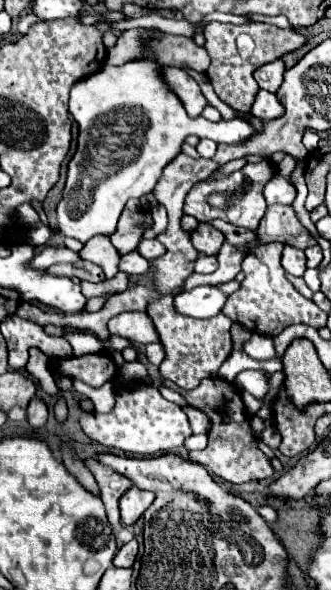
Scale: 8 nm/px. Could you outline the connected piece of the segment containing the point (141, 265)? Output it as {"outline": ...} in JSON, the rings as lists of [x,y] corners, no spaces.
{"outline":[[[131,251],[131,253],[123,255],[121,261],[119,261],[119,271],[127,273],[127,275],[141,275],[147,269],[149,269],[149,261],[143,259],[137,251]]]}

